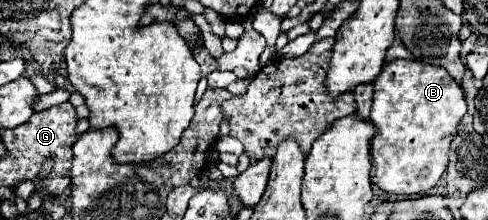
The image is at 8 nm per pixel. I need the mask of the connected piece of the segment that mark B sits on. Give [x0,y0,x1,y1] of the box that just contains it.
[369,59,467,195]

